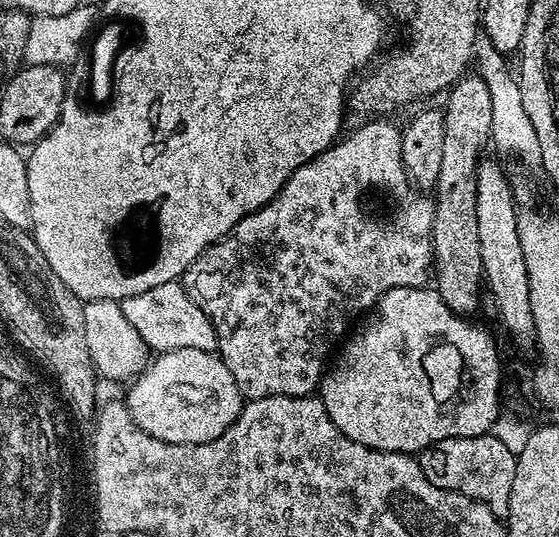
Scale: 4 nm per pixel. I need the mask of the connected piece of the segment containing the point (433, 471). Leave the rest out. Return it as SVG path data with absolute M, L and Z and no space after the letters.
M491 433L471 438L440 440L424 448L421 454L417 455L417 460L424 476L429 482L436 484L436 488L451 490L488 504L496 517L505 519L508 500L512 496L512 480L516 480L518 459Z

